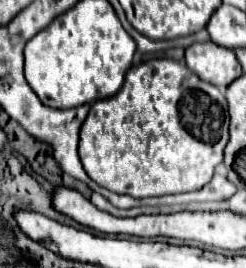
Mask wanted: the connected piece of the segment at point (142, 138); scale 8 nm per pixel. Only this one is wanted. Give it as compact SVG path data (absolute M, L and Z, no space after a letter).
M150 59L128 69L124 85L114 97L100 99L90 107L80 129L78 155L88 177L114 193L158 197L196 191L212 179L214 167L222 163L222 151L228 143L228 121L228 105L216 85L202 81L174 59Z

